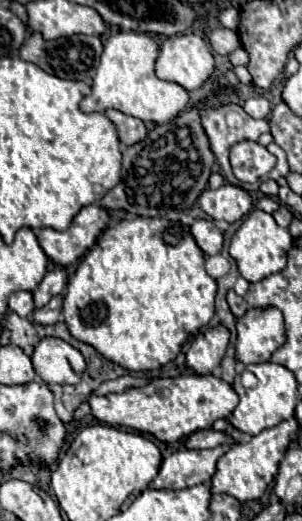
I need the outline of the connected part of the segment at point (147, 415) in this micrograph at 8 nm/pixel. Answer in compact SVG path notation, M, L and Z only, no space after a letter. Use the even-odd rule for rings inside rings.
M181 374L177 378L157 378L143 388L131 388L123 394L107 394L107 396L91 396L91 412L97 420L111 424L133 428L145 434L153 434L161 442L177 442L185 436L207 430L215 420L227 418L237 406L239 396L231 384L213 376L213 374Z

